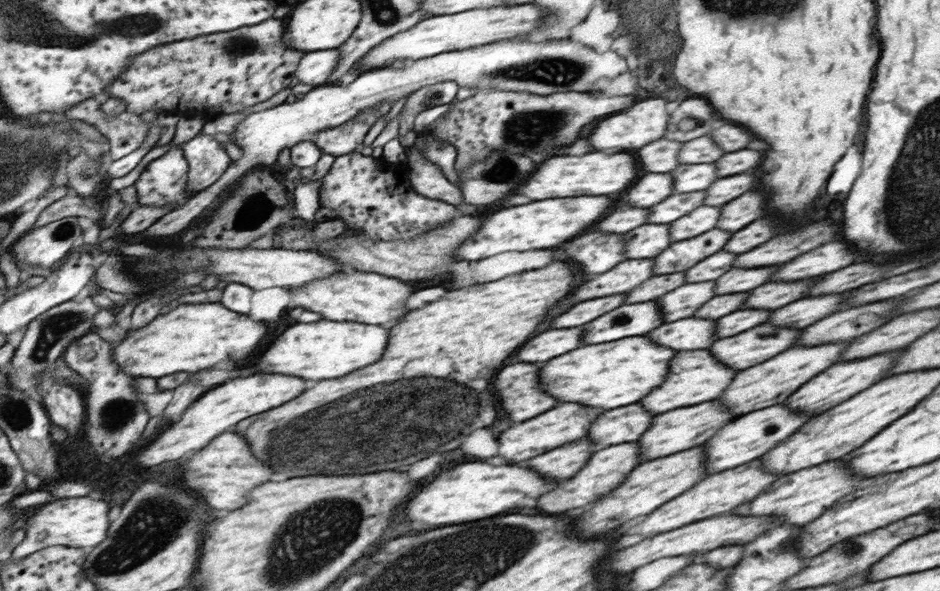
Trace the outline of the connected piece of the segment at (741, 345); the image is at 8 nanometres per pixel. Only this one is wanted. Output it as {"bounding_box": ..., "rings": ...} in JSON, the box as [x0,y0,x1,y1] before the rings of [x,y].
{"bounding_box":[716,324,798,368],"rings":[[[760,324],[752,330],[740,332],[732,338],[722,338],[716,342],[716,356],[728,364],[728,368],[748,368],[758,362],[764,362],[782,350],[792,346],[798,330],[790,328],[772,328],[770,324]]]}

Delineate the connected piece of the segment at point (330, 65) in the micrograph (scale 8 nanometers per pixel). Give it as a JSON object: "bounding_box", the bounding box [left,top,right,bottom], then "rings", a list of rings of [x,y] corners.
{"bounding_box":[295,50,340,86],"rings":[[[324,50],[324,52],[314,52],[306,54],[300,72],[296,72],[295,84],[310,84],[310,86],[322,86],[326,80],[334,74],[334,68],[340,62],[340,50]]]}

